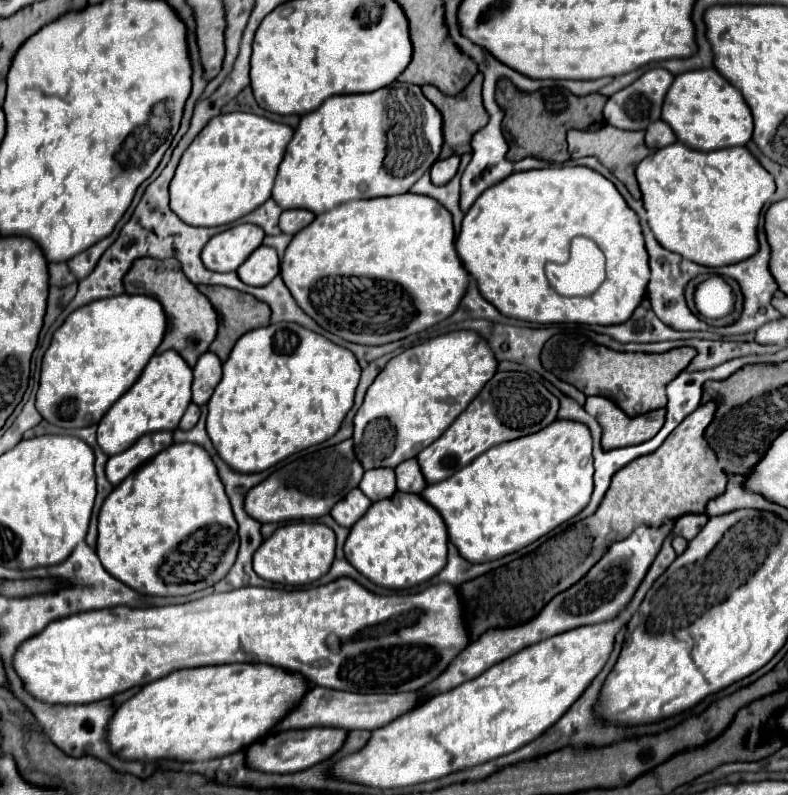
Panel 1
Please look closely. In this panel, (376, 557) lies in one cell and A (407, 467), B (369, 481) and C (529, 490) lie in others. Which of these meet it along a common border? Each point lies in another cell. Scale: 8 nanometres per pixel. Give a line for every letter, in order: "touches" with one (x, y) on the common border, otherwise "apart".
A: touches (408, 492)
B: touches (385, 498)
C: touches (438, 513)

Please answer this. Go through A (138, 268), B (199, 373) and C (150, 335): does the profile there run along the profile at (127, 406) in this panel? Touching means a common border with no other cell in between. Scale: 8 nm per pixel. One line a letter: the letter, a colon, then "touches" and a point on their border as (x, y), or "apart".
A: touches (178, 353)
B: touches (191, 383)
C: touches (127, 389)

